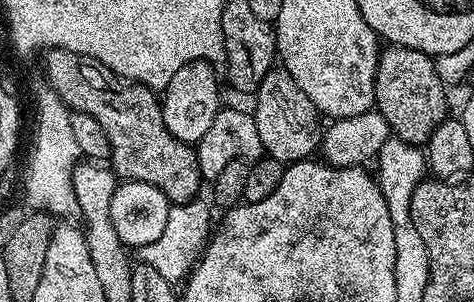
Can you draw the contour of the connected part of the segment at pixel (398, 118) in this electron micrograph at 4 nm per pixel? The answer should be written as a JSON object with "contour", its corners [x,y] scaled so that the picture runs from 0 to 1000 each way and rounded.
{"contour":[[[825,149],[810,159],[800,179],[800,219],[791,238],[791,341],[789,358],[812,394],[812,407],[825,424],[827,444],[848,460],[865,480],[899,483],[909,464],[914,434],[935,401],[945,397],[943,374],[943,308],[939,272],[922,225],[920,205],[903,175],[871,169],[863,156]]]}

